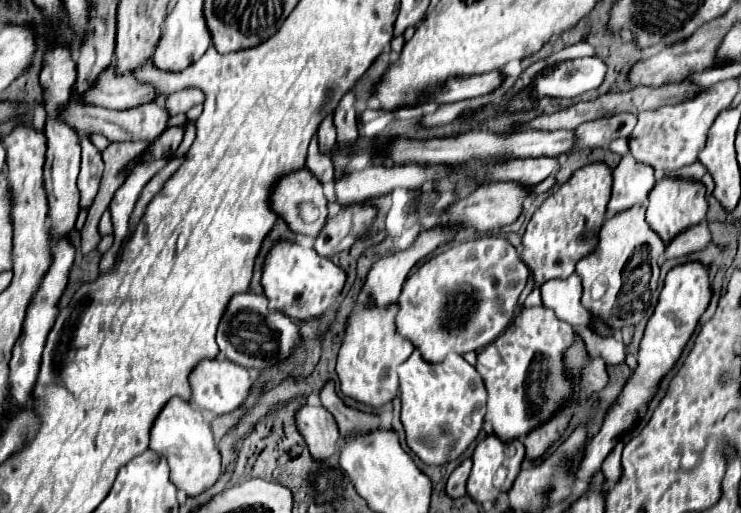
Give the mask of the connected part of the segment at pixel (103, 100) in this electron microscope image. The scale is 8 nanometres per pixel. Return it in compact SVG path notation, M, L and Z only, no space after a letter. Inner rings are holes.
M115 58L111 62L111 70L91 86L91 96L87 96L87 104L105 106L105 108L133 108L143 102L151 102L155 92L151 86L139 84L133 76L115 74Z

